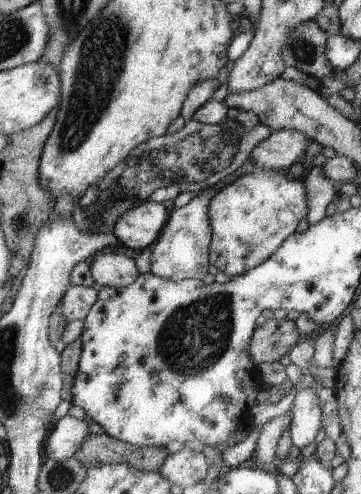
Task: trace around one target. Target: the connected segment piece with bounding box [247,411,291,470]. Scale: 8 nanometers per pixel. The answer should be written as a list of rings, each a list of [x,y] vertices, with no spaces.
[[[289,411],[286,415],[274,417],[260,426],[260,435],[255,449],[248,459],[248,465],[274,470],[277,442],[284,430],[289,428],[290,421],[291,413]]]

